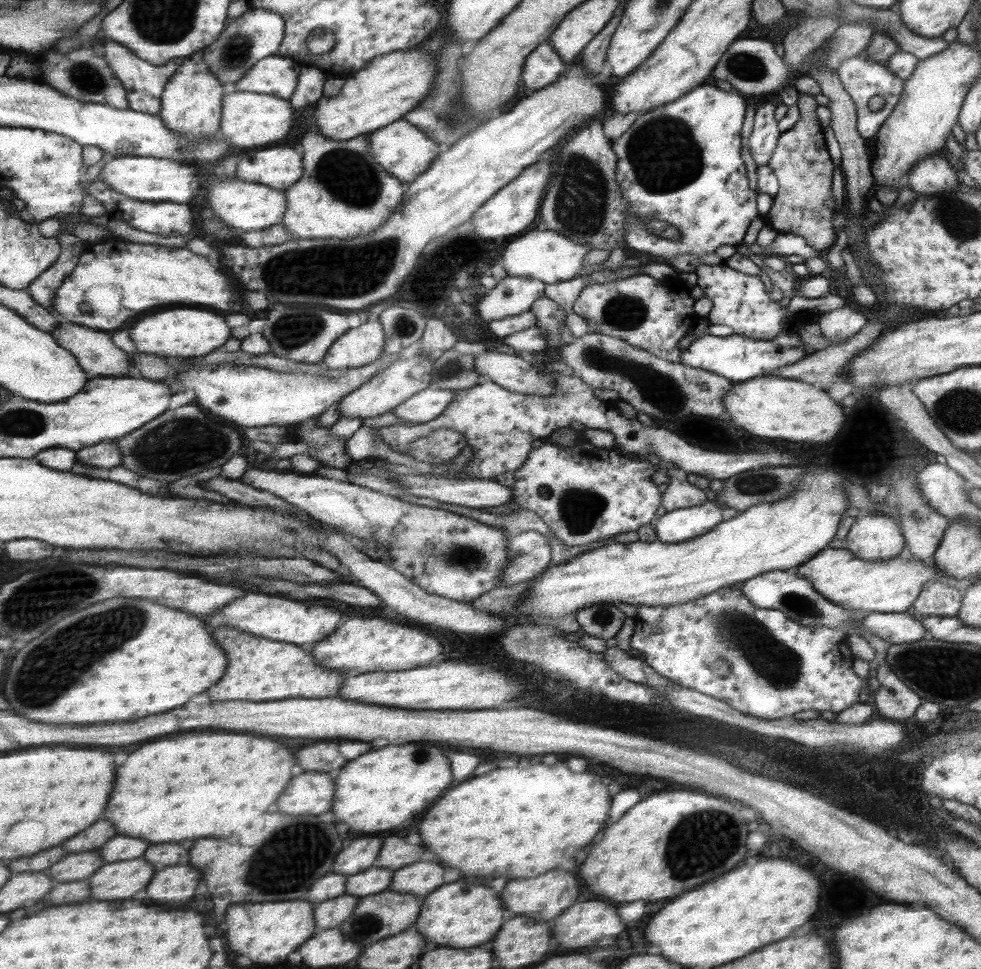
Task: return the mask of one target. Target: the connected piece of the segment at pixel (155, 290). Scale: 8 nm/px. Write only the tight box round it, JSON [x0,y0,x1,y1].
[54,240,237,330]

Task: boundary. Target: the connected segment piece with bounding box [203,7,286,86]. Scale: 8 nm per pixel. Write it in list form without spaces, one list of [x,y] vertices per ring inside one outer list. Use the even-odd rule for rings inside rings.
[[[264,9],[249,10],[237,17],[213,45],[203,49],[210,71],[225,85],[236,84],[249,74],[249,70],[263,58],[279,55],[286,33],[285,19],[276,12]]]

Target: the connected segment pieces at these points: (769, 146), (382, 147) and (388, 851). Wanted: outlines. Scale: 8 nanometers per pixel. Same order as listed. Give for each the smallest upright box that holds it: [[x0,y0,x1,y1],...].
[[748,103,781,166],[371,119,441,184],[375,838,425,870]]

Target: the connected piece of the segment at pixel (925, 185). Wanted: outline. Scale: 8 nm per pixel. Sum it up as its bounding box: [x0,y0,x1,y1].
[905,154,961,196]

